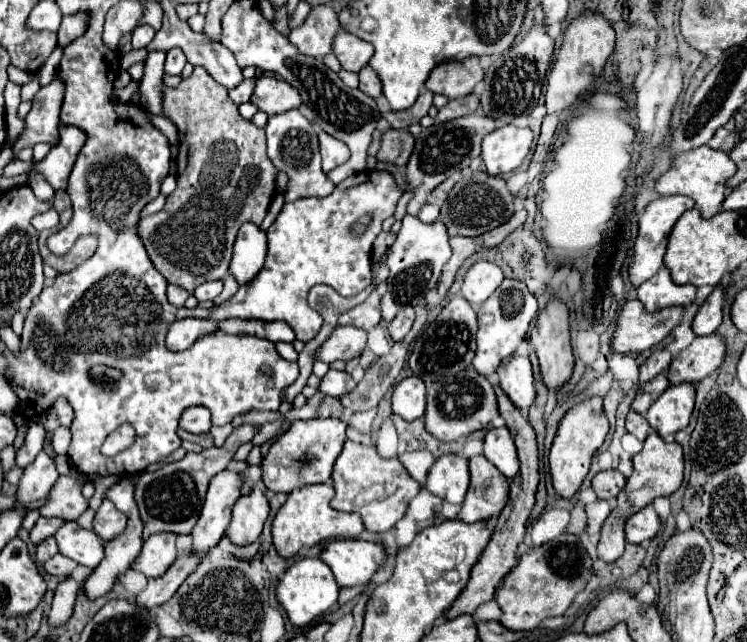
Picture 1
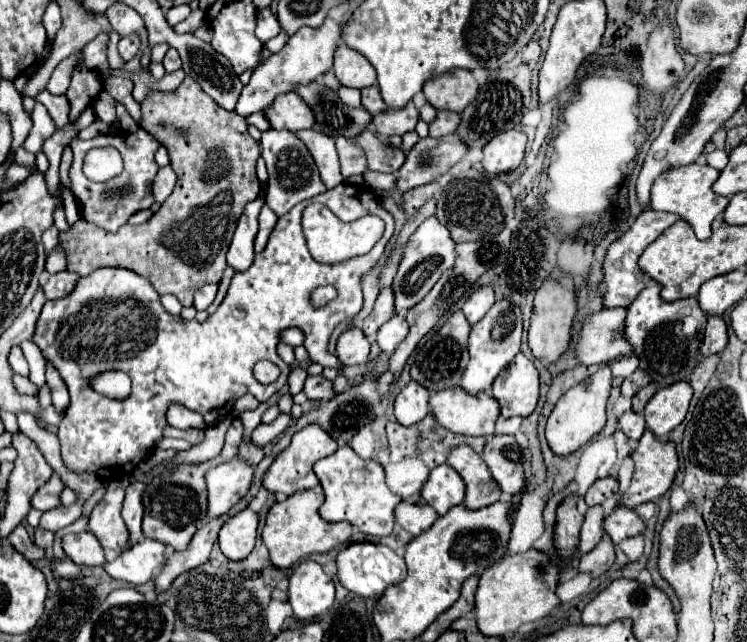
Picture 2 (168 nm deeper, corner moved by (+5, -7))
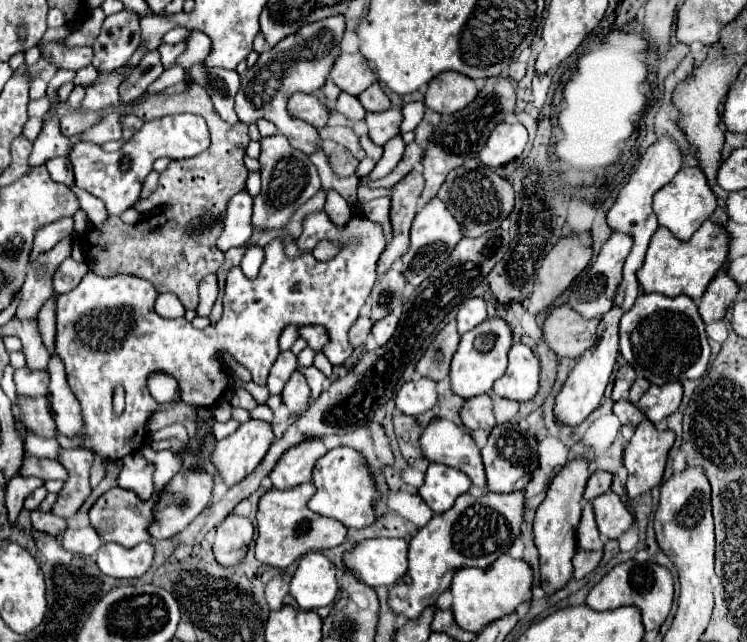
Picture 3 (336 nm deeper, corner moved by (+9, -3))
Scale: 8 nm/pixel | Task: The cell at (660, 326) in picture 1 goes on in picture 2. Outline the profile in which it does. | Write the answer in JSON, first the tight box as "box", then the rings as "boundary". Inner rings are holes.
{"box":[576,308,632,364],"boundary":[[[608,308],[598,314],[586,318],[584,328],[580,332],[580,340],[576,346],[576,358],[580,364],[608,364],[612,360],[622,358],[624,354],[632,354],[632,346],[624,340],[624,318],[626,308]]]}

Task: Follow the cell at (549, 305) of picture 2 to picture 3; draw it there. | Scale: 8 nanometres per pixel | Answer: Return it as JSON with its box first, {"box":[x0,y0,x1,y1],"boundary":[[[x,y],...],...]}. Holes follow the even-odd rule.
{"box":[530,232,592,314],"boundary":[[[590,232],[562,236],[556,242],[556,246],[550,250],[550,254],[544,258],[544,262],[538,270],[534,292],[532,292],[532,298],[530,298],[530,312],[538,314],[540,310],[548,308],[570,286],[570,282],[588,266],[590,260],[592,260],[592,236],[590,236]]]}

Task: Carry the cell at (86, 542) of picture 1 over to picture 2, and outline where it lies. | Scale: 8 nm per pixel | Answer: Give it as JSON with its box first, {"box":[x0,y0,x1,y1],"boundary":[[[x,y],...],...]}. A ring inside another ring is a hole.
{"box":[62,532,104,566],"boundary":[[[92,532],[66,534],[62,538],[62,548],[74,564],[80,564],[80,566],[104,564],[104,550]]]}

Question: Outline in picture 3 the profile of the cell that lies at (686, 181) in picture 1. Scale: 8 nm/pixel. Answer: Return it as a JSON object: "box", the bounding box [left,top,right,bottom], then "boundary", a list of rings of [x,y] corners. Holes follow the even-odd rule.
{"box":[654,168,716,242],"boundary":[[[682,168],[670,184],[660,188],[654,196],[654,214],[658,218],[658,224],[664,228],[670,228],[676,238],[682,242],[690,240],[690,236],[702,226],[704,220],[716,210],[716,196],[712,188],[708,188],[706,176],[700,168]]]}

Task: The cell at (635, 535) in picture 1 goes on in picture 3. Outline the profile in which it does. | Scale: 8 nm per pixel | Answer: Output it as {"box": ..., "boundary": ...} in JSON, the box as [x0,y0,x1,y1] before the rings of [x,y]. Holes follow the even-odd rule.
{"box":[592,492,634,538],"boundary":[[[606,492],[594,498],[592,508],[594,508],[598,530],[606,538],[618,538],[634,522],[632,514],[628,512],[628,508],[620,502],[620,498],[614,492]]]}

